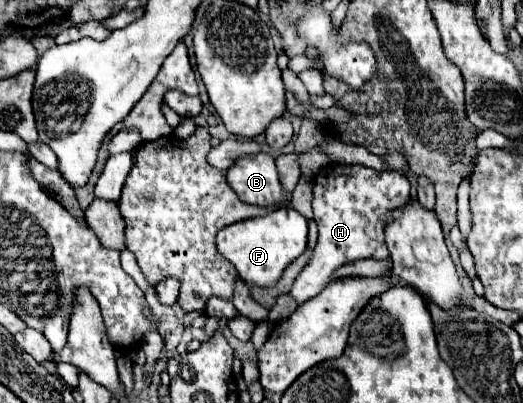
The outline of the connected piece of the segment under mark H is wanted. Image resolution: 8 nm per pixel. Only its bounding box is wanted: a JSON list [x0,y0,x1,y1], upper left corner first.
[289,165,409,305]

